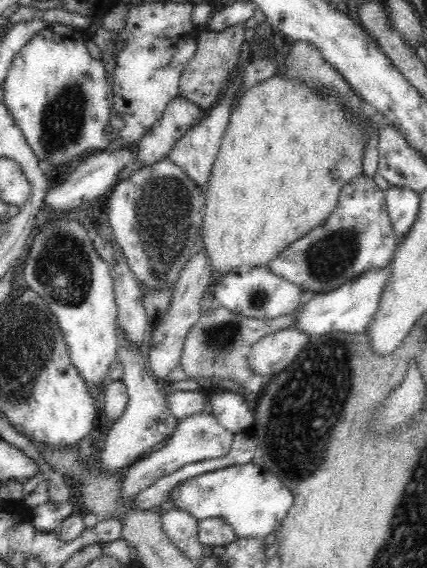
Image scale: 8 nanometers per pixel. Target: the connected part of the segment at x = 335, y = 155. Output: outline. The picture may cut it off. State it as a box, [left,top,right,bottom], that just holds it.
[202,74,370,276]

